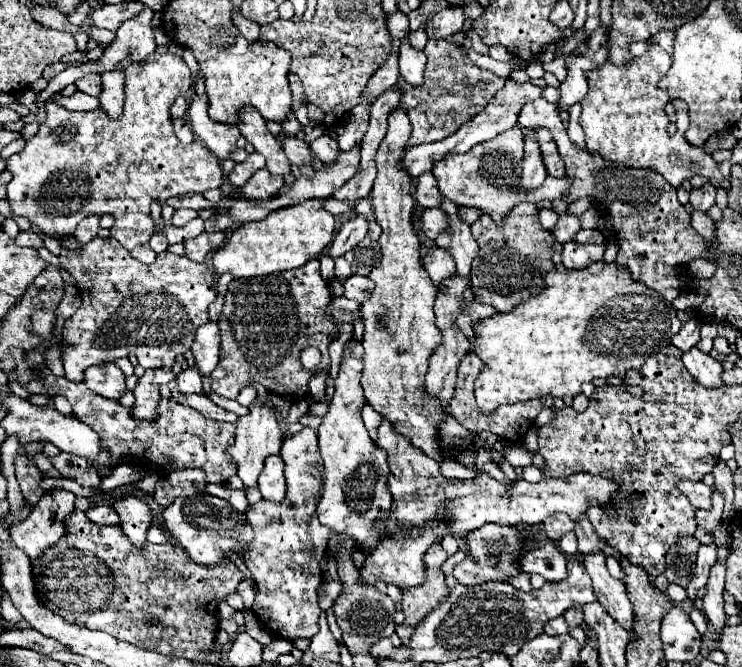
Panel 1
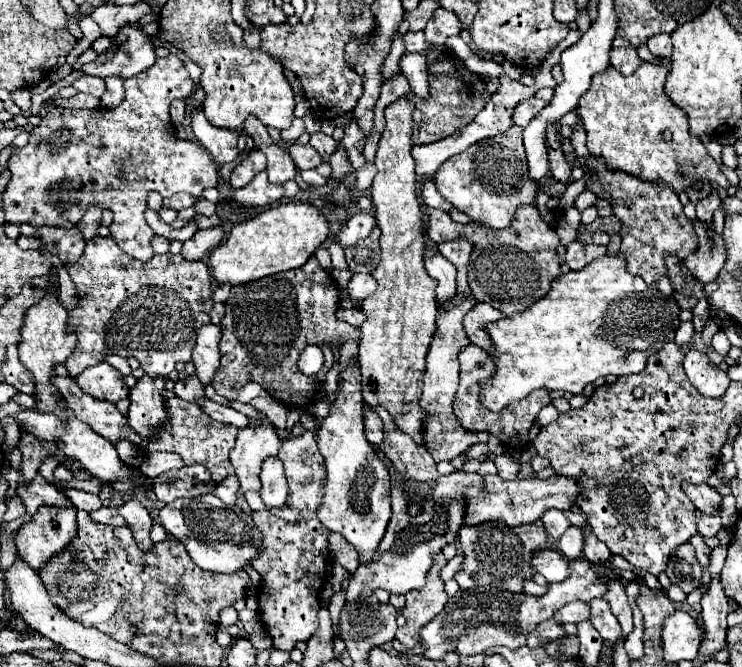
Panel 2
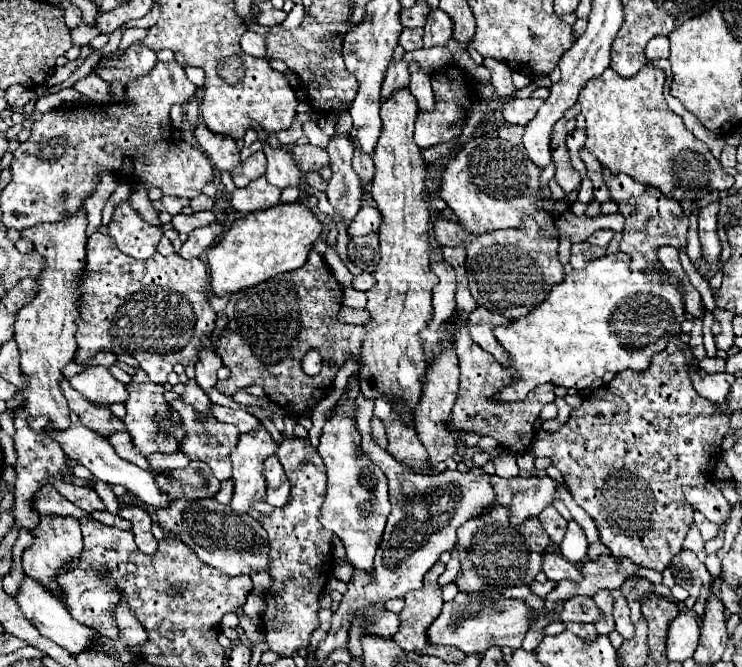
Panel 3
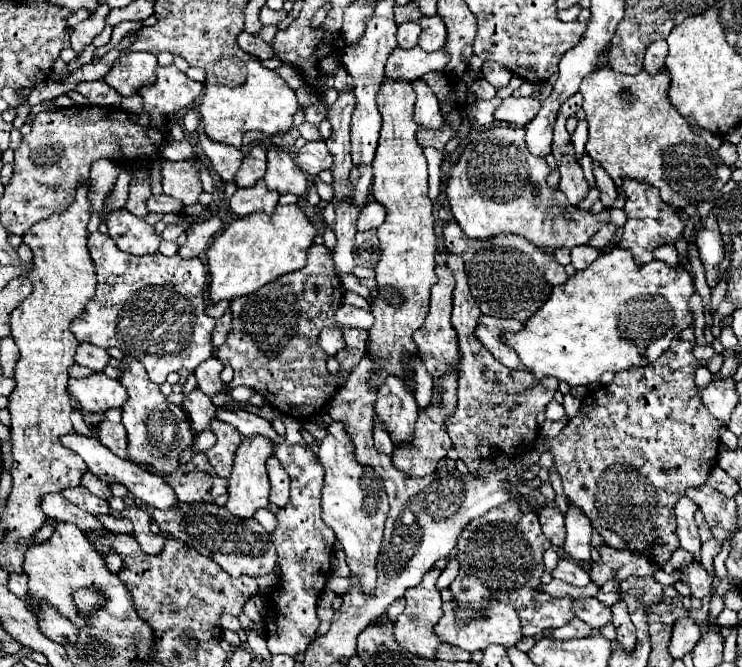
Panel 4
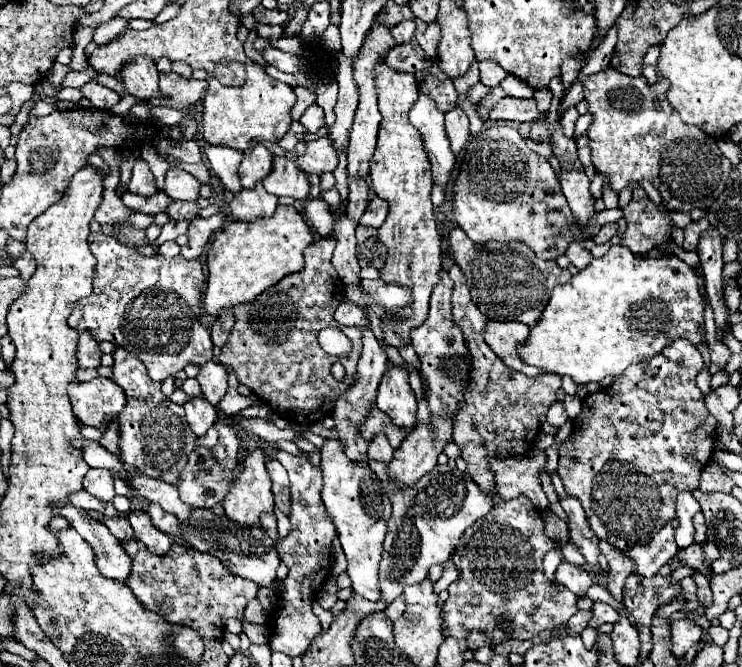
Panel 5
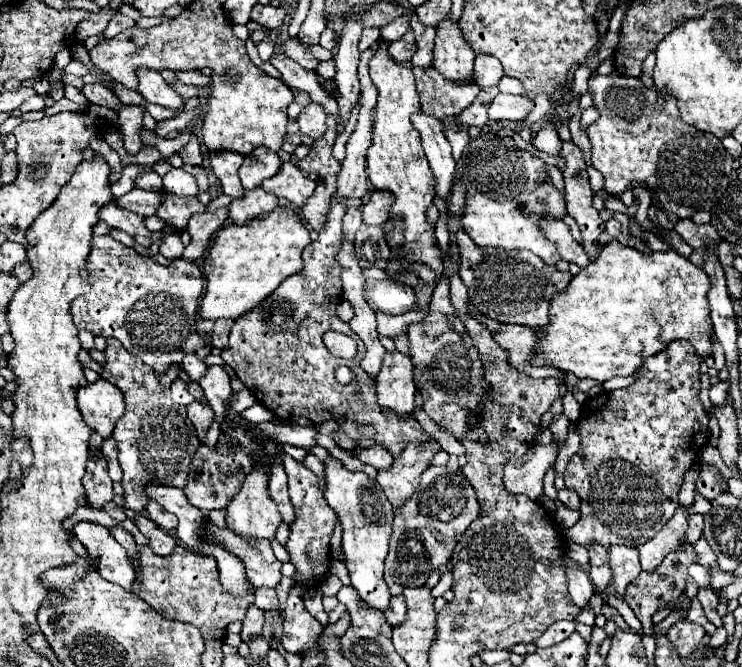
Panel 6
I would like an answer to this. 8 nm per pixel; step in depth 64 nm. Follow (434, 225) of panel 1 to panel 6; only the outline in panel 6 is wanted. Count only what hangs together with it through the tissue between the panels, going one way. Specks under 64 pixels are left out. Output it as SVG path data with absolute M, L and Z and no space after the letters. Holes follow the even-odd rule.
M458 230L454 240L460 250L458 274L468 286L470 300L484 316L496 322L524 324L530 328L540 328L550 322L550 298L568 286L572 278L570 272L560 272L556 266L544 264L536 254L528 250L504 252L500 248L480 248L466 236L464 230Z

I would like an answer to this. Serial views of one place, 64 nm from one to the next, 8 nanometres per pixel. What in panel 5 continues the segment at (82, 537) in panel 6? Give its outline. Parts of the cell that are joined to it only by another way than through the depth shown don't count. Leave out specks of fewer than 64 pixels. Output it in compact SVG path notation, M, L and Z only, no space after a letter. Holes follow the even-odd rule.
M60 504L60 512L56 514L66 518L70 526L78 530L78 534L94 548L98 568L106 578L116 578L120 582L128 578L132 566L130 558L102 522L90 518L86 512L74 508L72 504Z

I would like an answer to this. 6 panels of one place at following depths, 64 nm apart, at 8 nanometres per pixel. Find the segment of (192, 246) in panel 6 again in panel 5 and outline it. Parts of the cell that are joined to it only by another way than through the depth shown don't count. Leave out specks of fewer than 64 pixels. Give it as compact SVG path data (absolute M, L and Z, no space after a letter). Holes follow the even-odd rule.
M214 214L210 218L194 218L190 222L190 228L188 228L188 244L180 250L180 256L188 258L188 260L198 258L204 252L210 236L216 230L220 230L222 224L224 224L222 214Z

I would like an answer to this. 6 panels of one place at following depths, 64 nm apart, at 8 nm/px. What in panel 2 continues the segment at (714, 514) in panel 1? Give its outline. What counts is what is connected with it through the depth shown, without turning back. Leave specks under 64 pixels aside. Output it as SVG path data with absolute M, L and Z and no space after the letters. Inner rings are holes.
M696 512L698 518L698 532L702 536L716 536L716 532L722 528L720 524L720 516L704 516L702 512Z

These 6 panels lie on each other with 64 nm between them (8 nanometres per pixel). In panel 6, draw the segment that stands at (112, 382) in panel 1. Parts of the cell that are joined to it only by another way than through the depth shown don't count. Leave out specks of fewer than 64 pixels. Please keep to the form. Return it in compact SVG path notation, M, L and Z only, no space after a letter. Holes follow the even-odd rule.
M98 378L92 384L76 388L76 396L84 422L100 432L103 439L108 438L114 430L116 420L124 414L122 392L112 382Z

